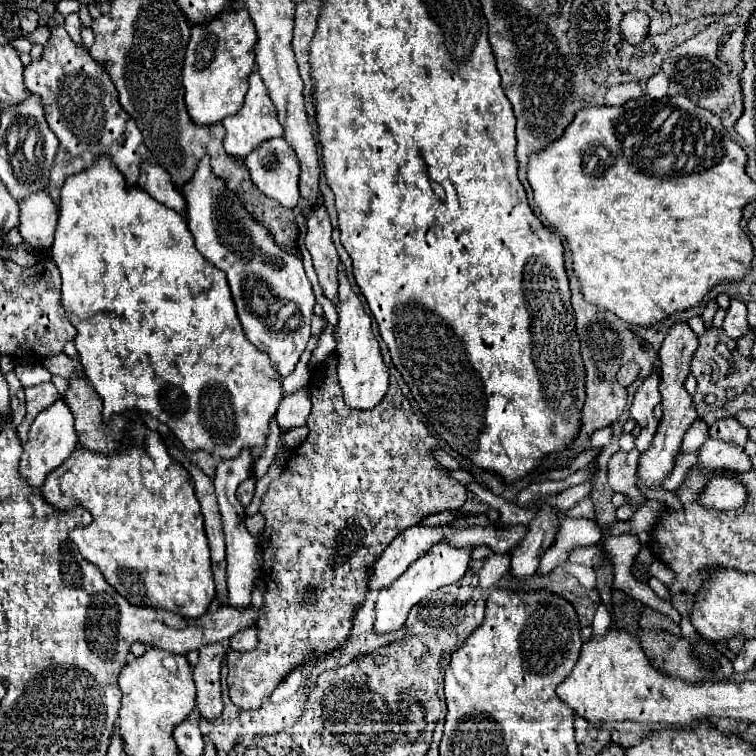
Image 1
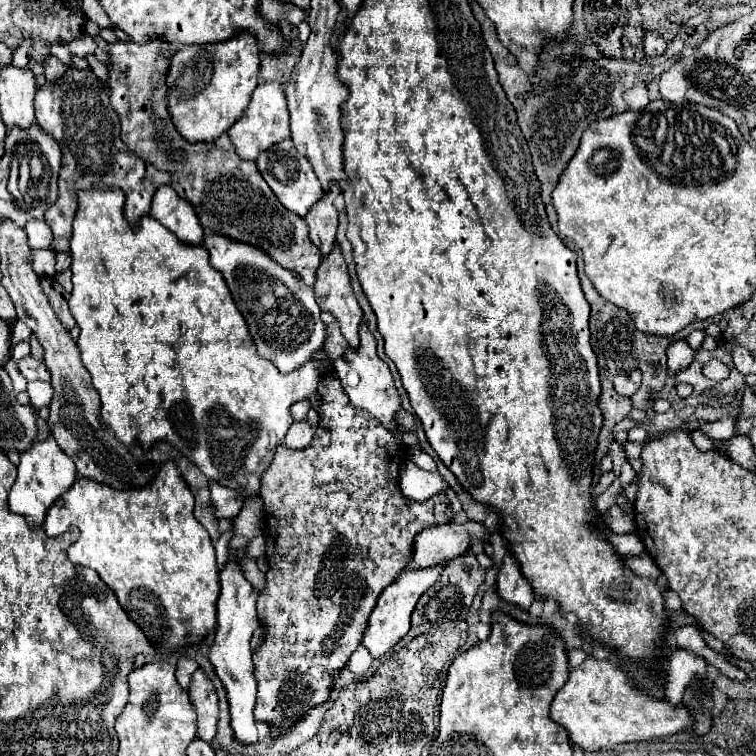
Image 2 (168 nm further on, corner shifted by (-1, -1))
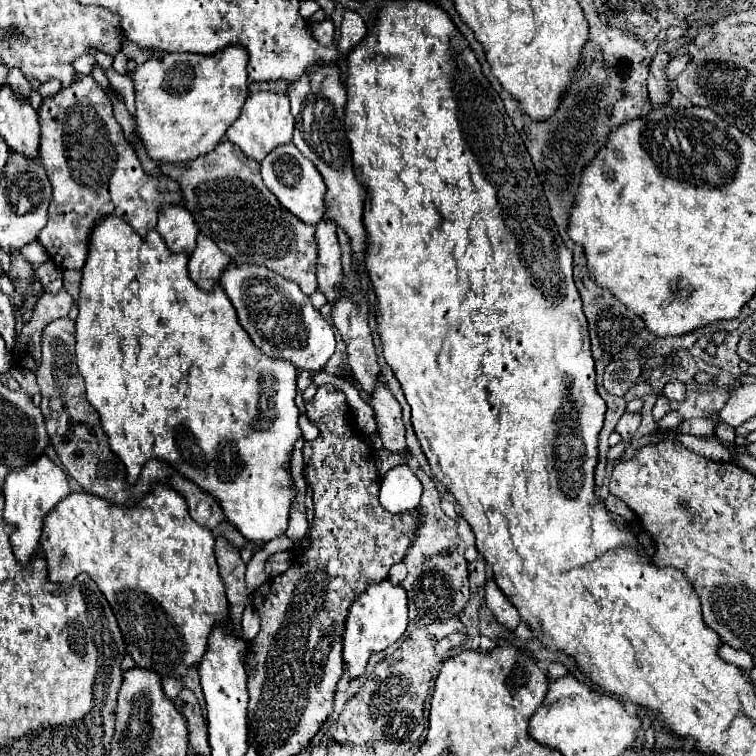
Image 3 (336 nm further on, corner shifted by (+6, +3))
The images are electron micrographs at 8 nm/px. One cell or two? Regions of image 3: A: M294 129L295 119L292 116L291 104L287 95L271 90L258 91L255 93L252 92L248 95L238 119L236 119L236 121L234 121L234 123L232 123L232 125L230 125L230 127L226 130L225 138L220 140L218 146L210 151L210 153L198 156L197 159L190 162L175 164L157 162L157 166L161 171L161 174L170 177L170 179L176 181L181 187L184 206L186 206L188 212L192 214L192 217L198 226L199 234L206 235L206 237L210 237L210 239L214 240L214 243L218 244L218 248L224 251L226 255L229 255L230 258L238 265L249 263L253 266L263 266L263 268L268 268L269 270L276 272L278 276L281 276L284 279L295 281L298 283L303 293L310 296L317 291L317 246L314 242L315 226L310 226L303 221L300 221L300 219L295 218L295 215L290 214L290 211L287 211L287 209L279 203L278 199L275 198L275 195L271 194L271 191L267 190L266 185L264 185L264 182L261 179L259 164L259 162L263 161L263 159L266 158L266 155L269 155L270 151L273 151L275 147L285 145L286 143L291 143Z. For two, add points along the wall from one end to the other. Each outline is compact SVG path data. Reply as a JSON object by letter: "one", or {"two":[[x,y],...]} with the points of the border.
{"A":{"two":[[225,138],[233,142],[248,157],[258,162]]}}

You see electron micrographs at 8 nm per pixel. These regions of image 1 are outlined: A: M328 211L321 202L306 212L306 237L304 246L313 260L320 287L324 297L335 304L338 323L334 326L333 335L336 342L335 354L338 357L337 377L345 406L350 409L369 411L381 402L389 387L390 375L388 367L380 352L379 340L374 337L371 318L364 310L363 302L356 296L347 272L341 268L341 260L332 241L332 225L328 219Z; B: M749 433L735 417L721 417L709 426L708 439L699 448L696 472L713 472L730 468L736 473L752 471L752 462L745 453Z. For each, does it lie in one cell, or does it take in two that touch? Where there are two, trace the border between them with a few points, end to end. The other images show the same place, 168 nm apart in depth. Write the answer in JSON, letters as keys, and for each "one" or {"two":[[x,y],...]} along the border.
{"A":{"two":[[340,267],[336,275],[336,304]]},"B":{"two":[[708,439],[722,439],[739,445],[743,449]]}}

